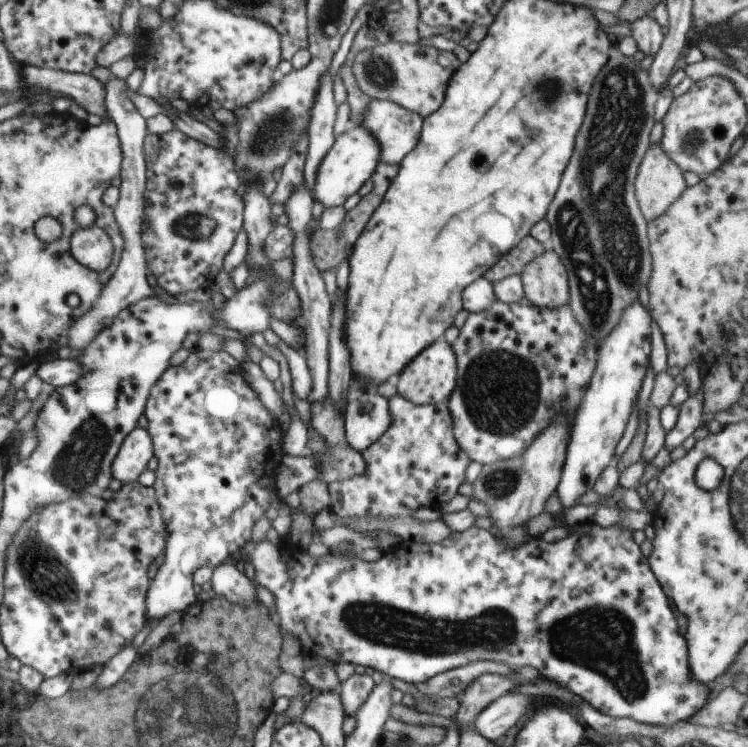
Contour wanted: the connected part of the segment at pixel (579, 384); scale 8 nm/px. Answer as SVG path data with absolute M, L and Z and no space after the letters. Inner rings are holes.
M524 297L514 303L496 300L486 310L470 313L452 344L454 354L460 354L460 386L446 402L452 406L452 418L456 418L460 446L472 454L474 462L486 466L495 460L522 457L560 414L566 416L571 427L596 368L598 344L569 305L540 308Z

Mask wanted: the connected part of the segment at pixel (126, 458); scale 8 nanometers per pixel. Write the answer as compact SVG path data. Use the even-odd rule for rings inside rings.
M136 428L136 434L124 442L124 450L116 459L116 478L123 484L138 481L138 476L148 468L148 460L153 456L153 444L145 428Z

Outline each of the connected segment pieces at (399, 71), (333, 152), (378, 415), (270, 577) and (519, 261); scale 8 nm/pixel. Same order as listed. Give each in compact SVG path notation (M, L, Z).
M387 42L360 52L355 58L353 70L359 86L372 99L395 102L426 118L443 105L450 80L461 64L452 51L440 50L432 45Z
M348 125L346 130L335 138L335 144L324 157L316 174L313 194L324 208L343 205L349 196L358 193L364 182L375 174L382 156L381 143L370 130L362 125Z
M369 388L354 395L346 407L344 430L347 443L358 452L374 444L390 428L388 399Z
M593 522L590 524L589 535L586 528L578 526L574 534L568 534L557 542L549 543L541 537L530 537L520 547L505 545L488 530L472 526L463 532L454 531L450 537L438 543L403 542L394 552L384 553L374 562L364 561L359 556L342 558L329 552L318 558L309 556L307 552L301 553L301 557L294 558L294 552L297 551L298 548L284 550L284 547L280 548L266 539L253 539L239 552L244 562L250 562L254 567L256 582L272 592L276 602L276 614L280 618L280 630L290 632L299 639L308 661L326 658L331 664L348 662L356 666L374 668L387 674L391 679L400 678L410 684L427 682L437 674L482 660L501 662L514 670L522 666L534 666L543 678L578 694L602 714L612 718L631 718L640 724L650 726L676 726L679 722L692 718L704 706L704 696L708 700L704 684L690 674L687 640L678 634L678 622L666 598L667 594L662 592L659 579L656 578L654 571L648 568L648 560L640 554L640 548L632 540L628 528L620 524L602 528Z
M529 234L514 246L510 252L499 257L498 264L483 275L491 283L503 281L512 275L521 275L528 264L544 254L547 247L537 238L532 238Z

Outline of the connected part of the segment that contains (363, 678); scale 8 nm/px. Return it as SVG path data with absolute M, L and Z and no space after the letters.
M354 673L348 679L341 682L341 701L344 712L347 716L354 717L354 714L364 702L372 690L374 690L374 680L366 673Z

